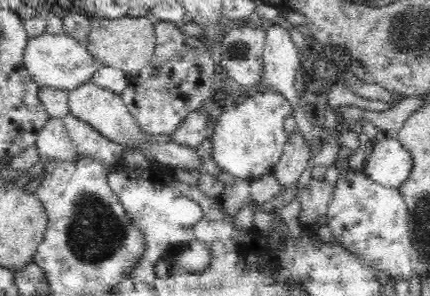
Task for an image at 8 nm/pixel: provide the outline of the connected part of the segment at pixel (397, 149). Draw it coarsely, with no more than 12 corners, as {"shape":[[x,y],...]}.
{"shape":[[380,136],[365,159],[376,184],[400,189],[410,153],[395,136]]}

